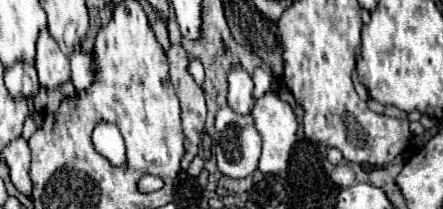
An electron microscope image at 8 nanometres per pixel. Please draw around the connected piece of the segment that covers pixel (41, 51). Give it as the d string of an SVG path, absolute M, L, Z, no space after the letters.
M43 29L37 39L35 67L39 73L41 87L55 89L61 83L69 81L69 57L61 53L59 45L55 43L47 29Z

